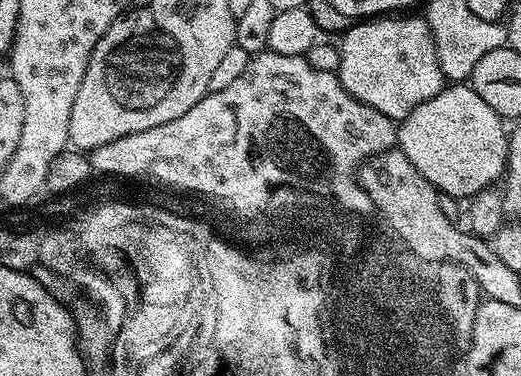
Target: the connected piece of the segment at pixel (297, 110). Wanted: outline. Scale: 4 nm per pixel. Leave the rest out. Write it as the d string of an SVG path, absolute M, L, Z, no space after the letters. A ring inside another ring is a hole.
M267 50L253 53L248 66L244 66L244 74L240 74L236 82L224 86L224 90L219 92L207 92L204 98L200 98L200 102L196 102L196 106L192 106L192 110L188 110L188 114L180 114L180 118L172 118L172 122L164 122L164 126L152 126L152 130L140 130L140 134L128 134L124 138L116 138L116 142L108 142L104 146L93 149L89 157L91 169L95 173L103 172L106 176L151 176L162 184L175 184L176 187L187 188L190 192L203 192L208 198L214 200L219 196L229 196L230 200L254 198L259 195L267 181L273 183L286 181L291 184L307 185L317 189L318 192L333 193L338 200L342 200L342 204L347 204L350 208L367 209L369 194L363 190L358 181L359 169L382 152L393 149L397 142L398 124L389 120L384 114L380 114L380 110L372 110L372 106L352 98L352 94L344 90L344 86L335 73L316 70L307 62L305 56L276 54Z

